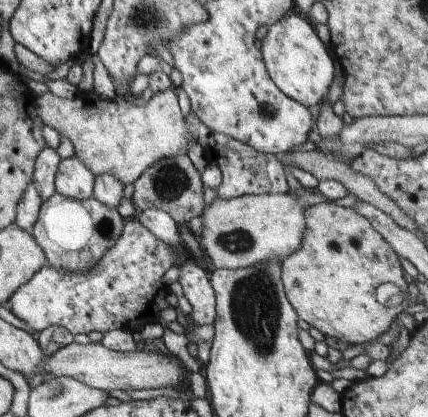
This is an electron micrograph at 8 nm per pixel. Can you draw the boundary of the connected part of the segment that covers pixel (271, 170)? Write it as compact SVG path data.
M191 111L184 120L192 137L210 149L210 159L221 170L221 185L215 190L220 198L228 200L245 194L287 194L289 186L284 165L278 155L257 151L238 139L210 130Z

